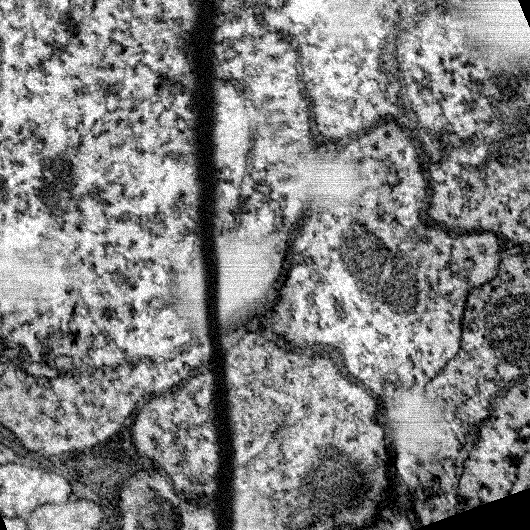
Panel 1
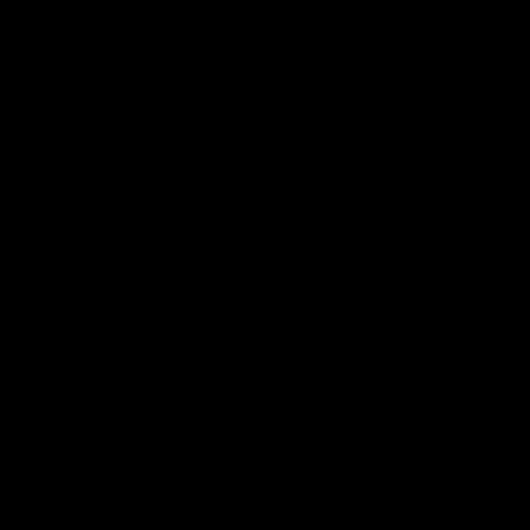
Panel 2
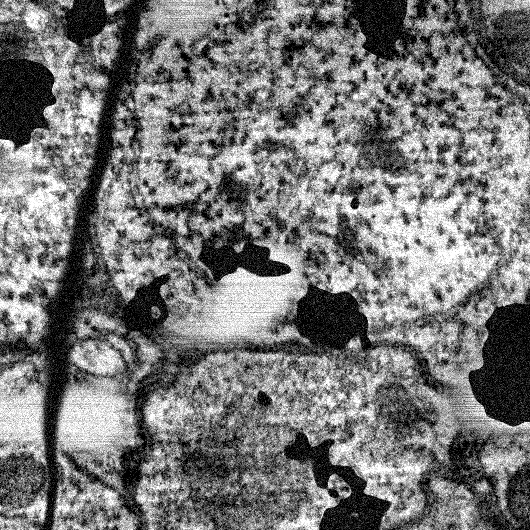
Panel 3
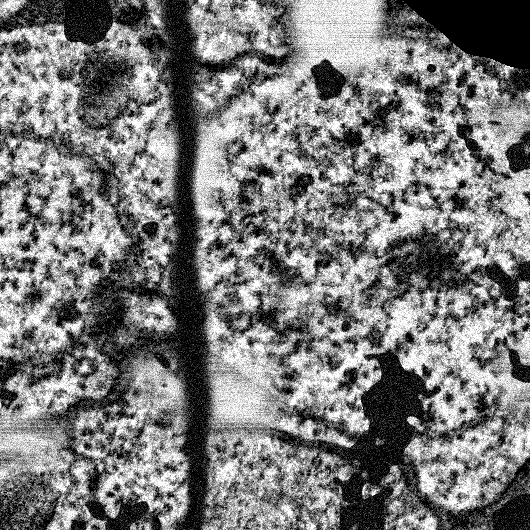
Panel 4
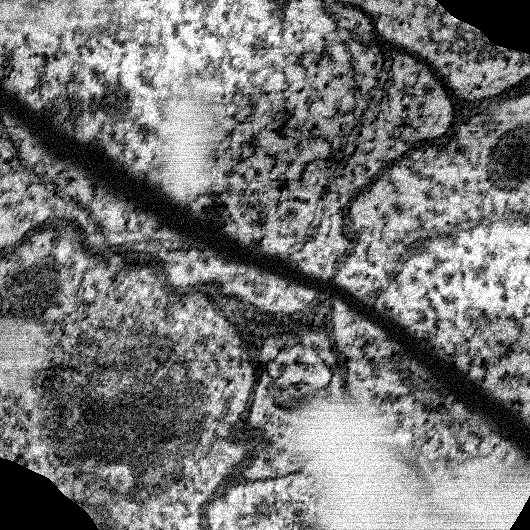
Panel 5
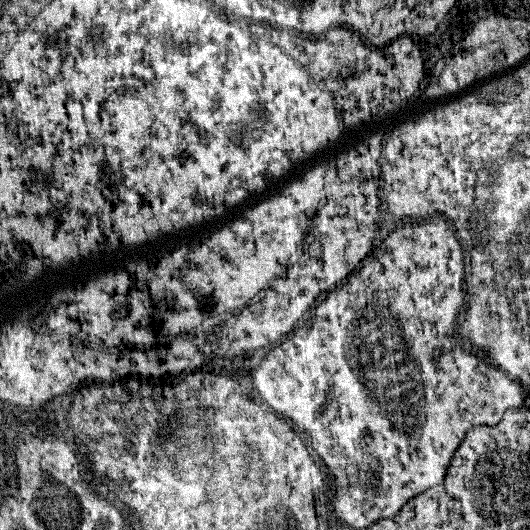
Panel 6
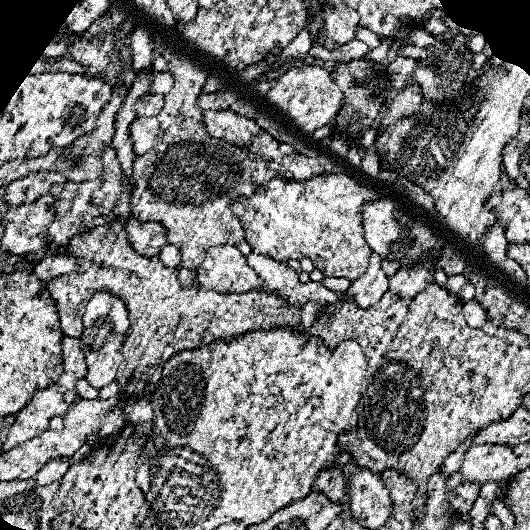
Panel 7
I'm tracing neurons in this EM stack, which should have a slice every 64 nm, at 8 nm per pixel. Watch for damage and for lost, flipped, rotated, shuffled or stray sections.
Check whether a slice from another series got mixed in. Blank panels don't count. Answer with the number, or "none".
7

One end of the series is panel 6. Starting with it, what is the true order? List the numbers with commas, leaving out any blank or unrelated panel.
6, 1, 4, 3, 5

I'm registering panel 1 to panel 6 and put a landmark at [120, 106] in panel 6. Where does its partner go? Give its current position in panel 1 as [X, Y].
[42, 93]

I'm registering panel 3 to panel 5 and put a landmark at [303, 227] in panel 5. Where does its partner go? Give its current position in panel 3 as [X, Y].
[147, 182]

